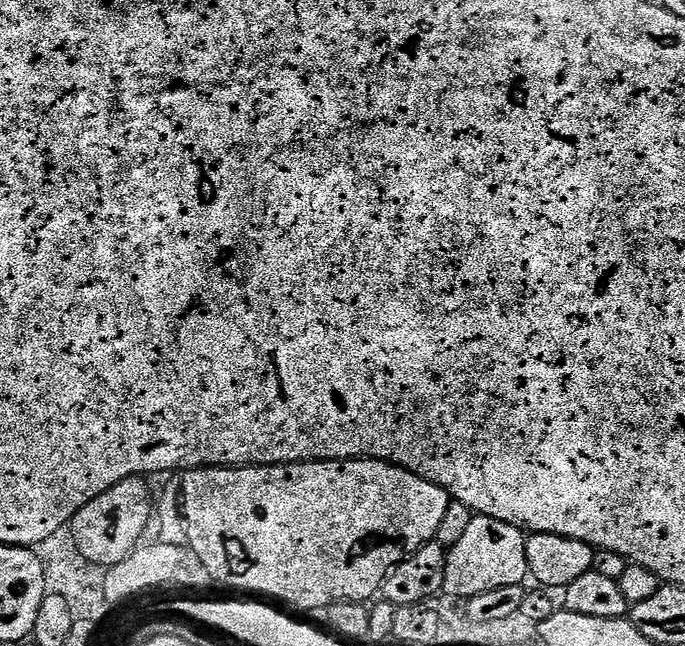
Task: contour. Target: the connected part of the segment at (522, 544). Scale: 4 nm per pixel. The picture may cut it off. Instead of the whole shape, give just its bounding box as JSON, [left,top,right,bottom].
[444,515,530,598]

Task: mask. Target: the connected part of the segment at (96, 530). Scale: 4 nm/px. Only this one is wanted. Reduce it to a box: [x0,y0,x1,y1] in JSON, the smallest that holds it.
[70,476,154,570]

